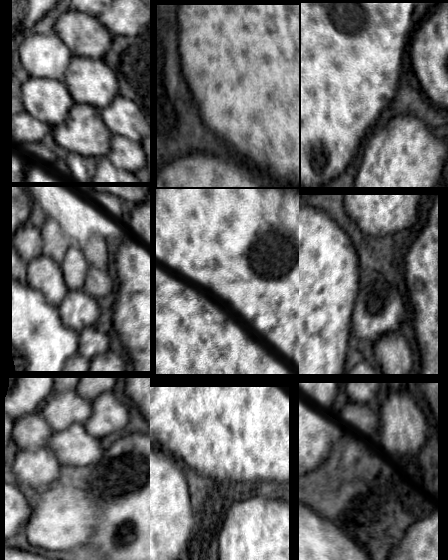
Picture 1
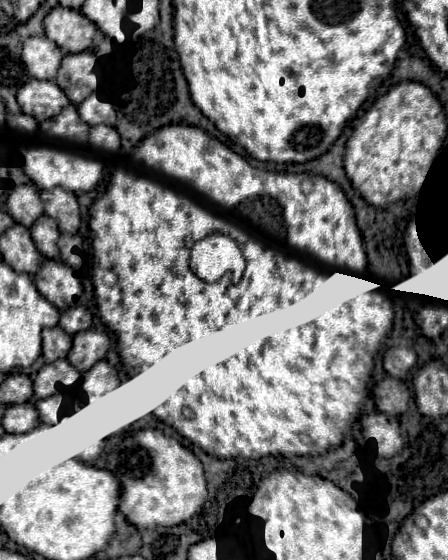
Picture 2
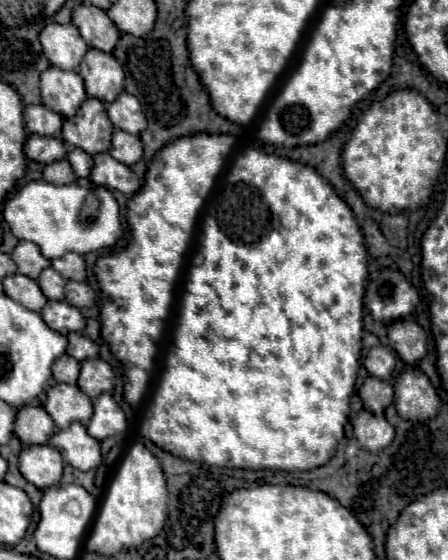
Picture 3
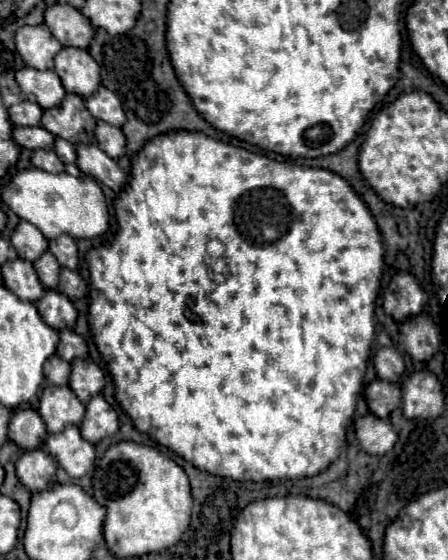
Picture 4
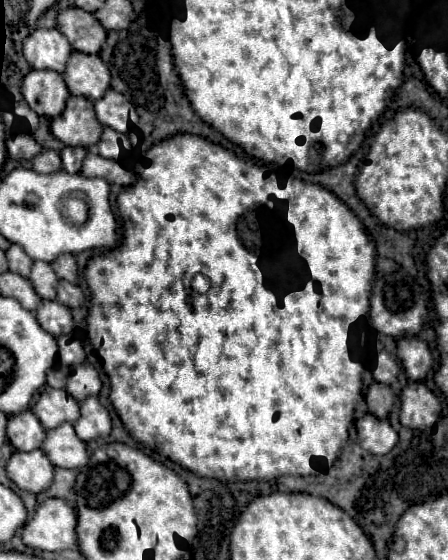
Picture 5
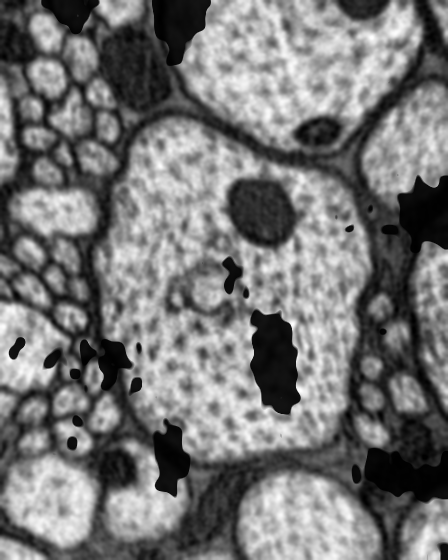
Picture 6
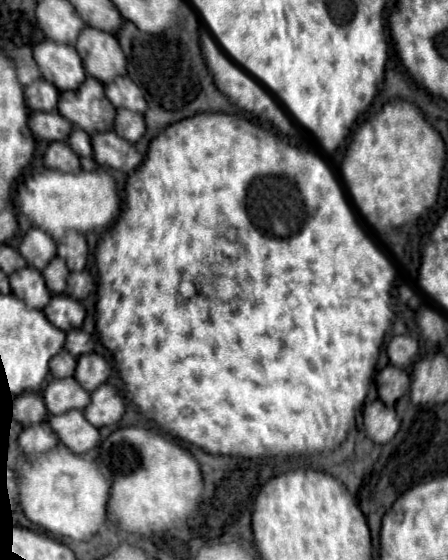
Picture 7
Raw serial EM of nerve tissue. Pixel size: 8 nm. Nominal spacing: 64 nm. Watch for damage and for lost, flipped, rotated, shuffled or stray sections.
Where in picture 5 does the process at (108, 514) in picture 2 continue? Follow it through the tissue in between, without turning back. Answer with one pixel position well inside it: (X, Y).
(53, 529)

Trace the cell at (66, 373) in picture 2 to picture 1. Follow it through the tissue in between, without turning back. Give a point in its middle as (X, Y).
(65, 410)

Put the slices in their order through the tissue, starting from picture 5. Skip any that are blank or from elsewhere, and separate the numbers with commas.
5, 1, 3, 4, 7, 6, 2

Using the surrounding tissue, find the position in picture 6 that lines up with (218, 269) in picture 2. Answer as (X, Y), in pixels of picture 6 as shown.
(214, 299)

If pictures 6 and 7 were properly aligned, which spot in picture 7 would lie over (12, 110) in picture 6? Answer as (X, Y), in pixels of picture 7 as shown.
(22, 96)

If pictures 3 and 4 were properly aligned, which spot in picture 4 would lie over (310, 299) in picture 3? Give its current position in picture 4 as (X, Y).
(322, 295)

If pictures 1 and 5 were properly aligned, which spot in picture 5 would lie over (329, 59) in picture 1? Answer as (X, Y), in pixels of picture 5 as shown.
(337, 59)

